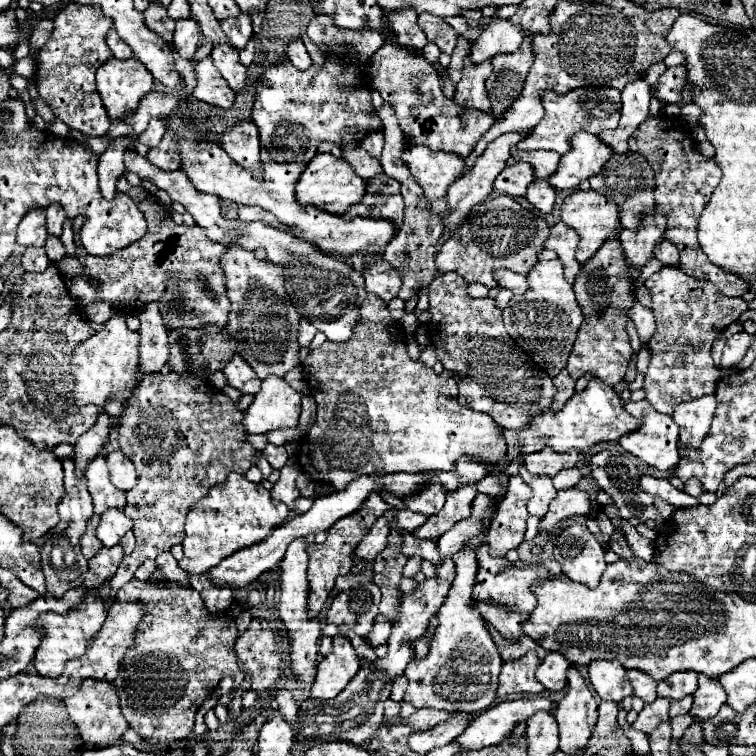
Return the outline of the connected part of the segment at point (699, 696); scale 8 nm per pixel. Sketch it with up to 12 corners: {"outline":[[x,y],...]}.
{"outline":[[698,674],[690,714],[700,720],[716,716],[726,704],[720,682]]}

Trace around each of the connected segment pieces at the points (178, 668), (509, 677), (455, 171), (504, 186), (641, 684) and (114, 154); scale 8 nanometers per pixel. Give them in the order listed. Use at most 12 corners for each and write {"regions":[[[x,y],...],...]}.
{"regions":[[[130,580],[148,616],[114,680],[144,740],[190,738],[236,630],[196,590]],[[534,652],[504,662],[498,696],[542,694]],[[406,146],[404,164],[432,210],[448,214],[448,186],[466,170],[454,152]],[[528,162],[506,166],[494,190],[508,196],[524,196],[534,182]],[[628,670],[634,694],[644,702],[656,700],[656,682]],[[116,138],[98,160],[100,192],[116,196],[124,174],[124,148],[130,138]]]}

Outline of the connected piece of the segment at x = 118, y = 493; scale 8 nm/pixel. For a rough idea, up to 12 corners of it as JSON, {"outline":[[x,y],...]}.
{"outline":[[104,456],[86,468],[94,512],[122,510],[126,492],[112,486]]}

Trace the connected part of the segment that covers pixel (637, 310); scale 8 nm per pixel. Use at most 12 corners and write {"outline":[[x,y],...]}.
{"outline":[[634,300],[628,316],[634,320],[640,340],[652,338],[654,316]]}

